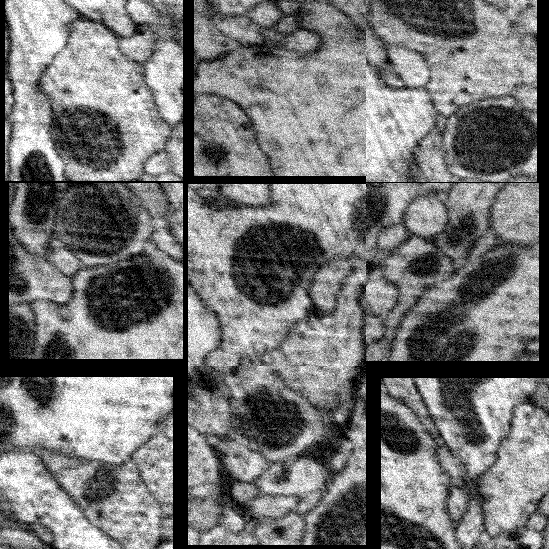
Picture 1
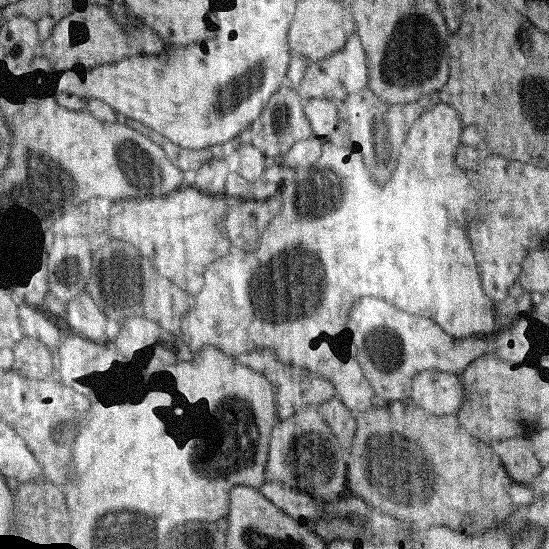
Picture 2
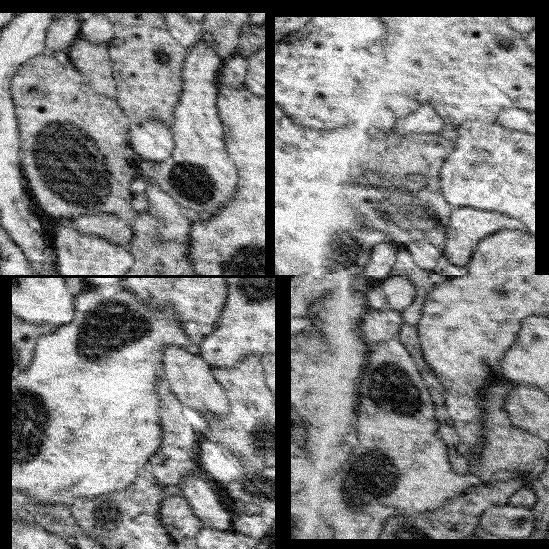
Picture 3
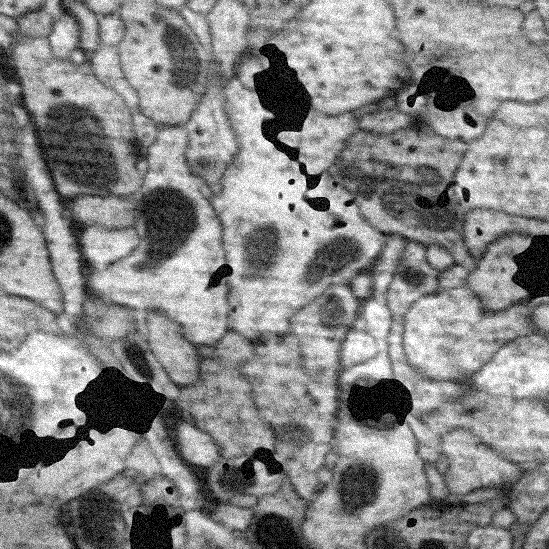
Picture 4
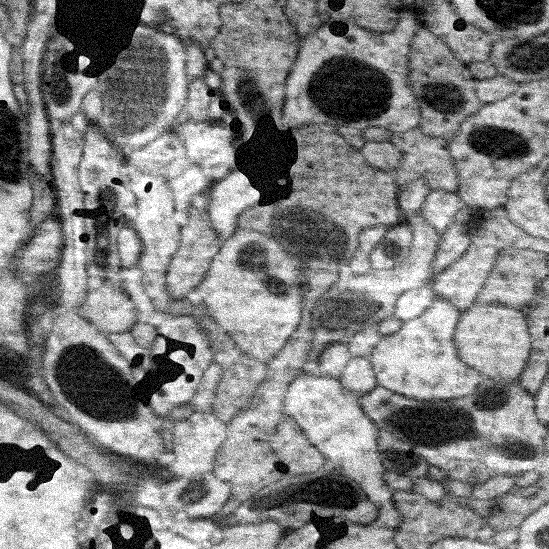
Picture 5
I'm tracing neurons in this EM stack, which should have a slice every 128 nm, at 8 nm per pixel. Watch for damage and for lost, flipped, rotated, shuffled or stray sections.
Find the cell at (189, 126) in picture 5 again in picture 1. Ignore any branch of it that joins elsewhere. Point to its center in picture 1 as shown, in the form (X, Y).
(353, 144)

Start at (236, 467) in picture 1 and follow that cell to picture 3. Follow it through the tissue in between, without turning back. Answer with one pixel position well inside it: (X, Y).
(217, 463)

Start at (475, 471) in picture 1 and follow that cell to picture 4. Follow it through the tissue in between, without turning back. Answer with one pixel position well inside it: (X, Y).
(449, 332)

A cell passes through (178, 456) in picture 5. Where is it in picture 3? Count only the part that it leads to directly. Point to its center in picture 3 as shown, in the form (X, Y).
(256, 434)

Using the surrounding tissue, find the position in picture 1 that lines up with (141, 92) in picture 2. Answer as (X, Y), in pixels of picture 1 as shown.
(466, 426)

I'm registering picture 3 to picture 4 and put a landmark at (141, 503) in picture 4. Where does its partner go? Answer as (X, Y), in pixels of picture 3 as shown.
(150, 514)

